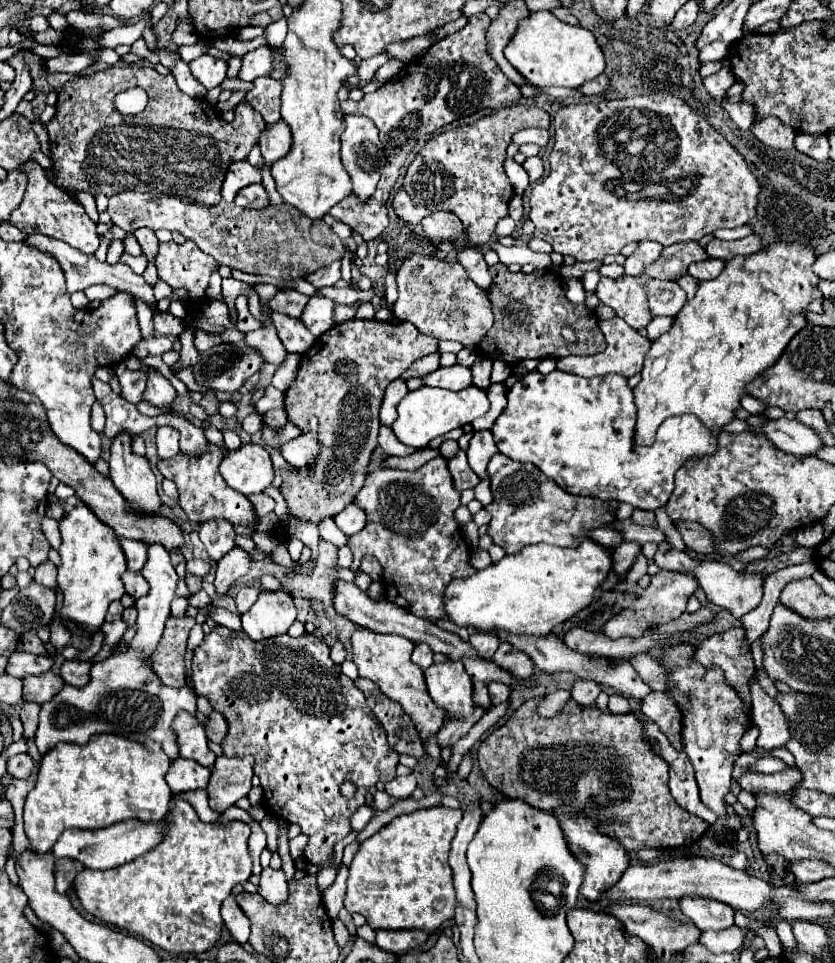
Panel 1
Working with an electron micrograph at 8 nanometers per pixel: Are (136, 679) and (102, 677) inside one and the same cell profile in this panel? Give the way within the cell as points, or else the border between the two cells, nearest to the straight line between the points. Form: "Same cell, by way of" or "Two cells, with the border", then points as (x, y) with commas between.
Same cell, by way of (119, 680)

